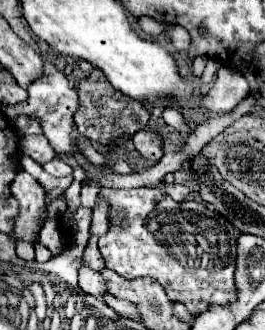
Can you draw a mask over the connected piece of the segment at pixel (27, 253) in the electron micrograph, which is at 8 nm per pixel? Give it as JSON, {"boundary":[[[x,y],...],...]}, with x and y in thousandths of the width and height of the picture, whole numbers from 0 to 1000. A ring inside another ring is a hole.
{"boundary":[[[68,733],[60,739],[60,776],[68,782],[83,782],[83,788],[106,788],[106,794],[121,794],[128,788],[128,745],[113,739],[113,733]]]}

